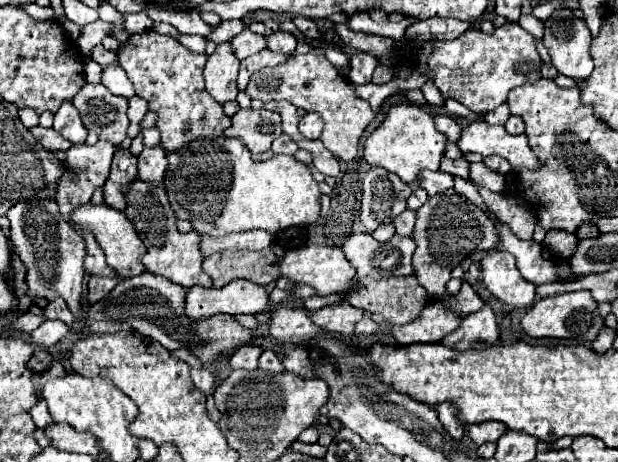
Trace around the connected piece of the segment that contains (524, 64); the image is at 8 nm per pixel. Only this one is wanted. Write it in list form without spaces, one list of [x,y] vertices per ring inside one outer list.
[[[505,23],[503,27],[497,27],[495,33],[491,35],[485,35],[479,29],[469,29],[453,41],[433,39],[431,43],[433,43],[433,51],[427,59],[427,73],[421,73],[421,69],[413,65],[411,75],[407,79],[393,77],[389,83],[383,85],[363,85],[363,87],[355,85],[353,91],[361,99],[369,101],[371,109],[379,113],[379,109],[389,97],[405,95],[411,89],[421,89],[425,81],[431,79],[445,99],[449,97],[457,99],[459,103],[463,103],[475,113],[489,113],[491,109],[507,101],[511,89],[541,79],[539,75],[541,57],[535,49],[535,39],[515,23]]]

